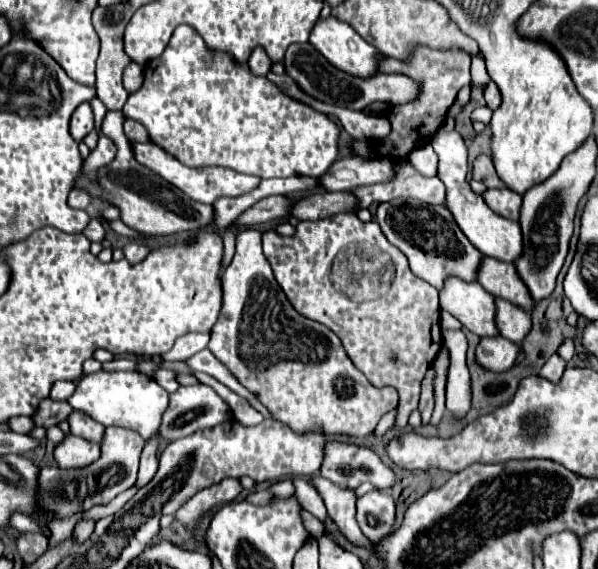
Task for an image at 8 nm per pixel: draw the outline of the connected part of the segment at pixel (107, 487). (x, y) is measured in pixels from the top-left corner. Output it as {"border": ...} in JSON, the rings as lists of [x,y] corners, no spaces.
{"border":[[[107,428],[105,442],[101,446],[101,458],[83,470],[39,470],[39,494],[43,494],[43,506],[51,506],[55,514],[69,516],[77,510],[87,510],[95,504],[111,502],[119,492],[125,492],[135,484],[140,456],[145,440],[127,428]]]}

